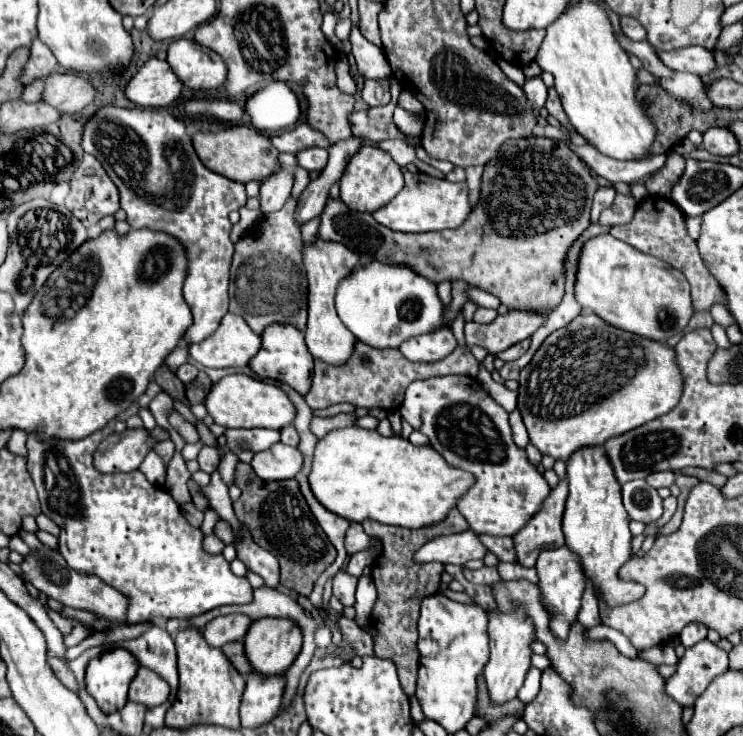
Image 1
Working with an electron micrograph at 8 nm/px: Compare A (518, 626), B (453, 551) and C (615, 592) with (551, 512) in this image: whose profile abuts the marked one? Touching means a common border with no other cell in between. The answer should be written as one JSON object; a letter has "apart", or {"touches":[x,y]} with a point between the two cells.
{"A":"apart","B":"apart","C":{"touches":[564,510]}}

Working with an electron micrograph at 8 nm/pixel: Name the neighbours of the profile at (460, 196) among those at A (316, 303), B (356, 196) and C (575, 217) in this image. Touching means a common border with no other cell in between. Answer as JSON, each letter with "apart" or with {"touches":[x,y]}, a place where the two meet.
{"A":"apart","B":{"touches":[393,197]},"C":{"touches":[419,232]}}

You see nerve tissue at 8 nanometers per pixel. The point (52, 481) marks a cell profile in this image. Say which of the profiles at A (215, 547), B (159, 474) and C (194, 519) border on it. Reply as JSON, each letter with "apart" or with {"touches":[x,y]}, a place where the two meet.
{"A":{"touches":[206,551]},"B":{"touches":[148,480]},"C":{"touches":[185,518]}}

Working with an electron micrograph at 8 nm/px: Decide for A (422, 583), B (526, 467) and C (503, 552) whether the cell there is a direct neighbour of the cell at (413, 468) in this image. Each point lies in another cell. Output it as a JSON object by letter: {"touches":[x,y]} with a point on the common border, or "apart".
{"A":{"touches":[409,528]},"B":{"touches":[459,468]},"C":"apart"}

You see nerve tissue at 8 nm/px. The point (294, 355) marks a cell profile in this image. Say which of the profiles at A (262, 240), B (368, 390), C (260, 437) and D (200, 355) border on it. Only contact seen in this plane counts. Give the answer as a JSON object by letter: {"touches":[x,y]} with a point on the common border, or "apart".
{"A":{"touches":[283,323]},"B":{"touches":[311,377]},"C":"apart","D":{"touches":[257,351]}}

